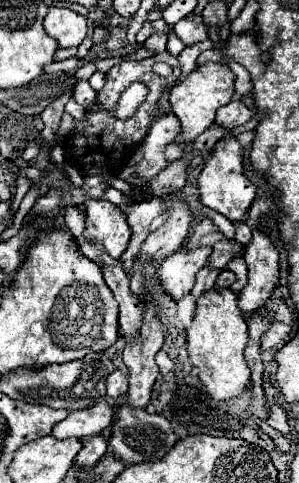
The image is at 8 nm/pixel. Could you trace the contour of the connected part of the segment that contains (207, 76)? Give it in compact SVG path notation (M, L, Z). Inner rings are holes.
M208 63L198 69L194 69L180 85L174 85L170 89L170 105L174 115L180 119L182 133L180 133L180 145L188 147L200 133L208 131L214 125L216 111L230 103L234 93L234 75L224 63Z

